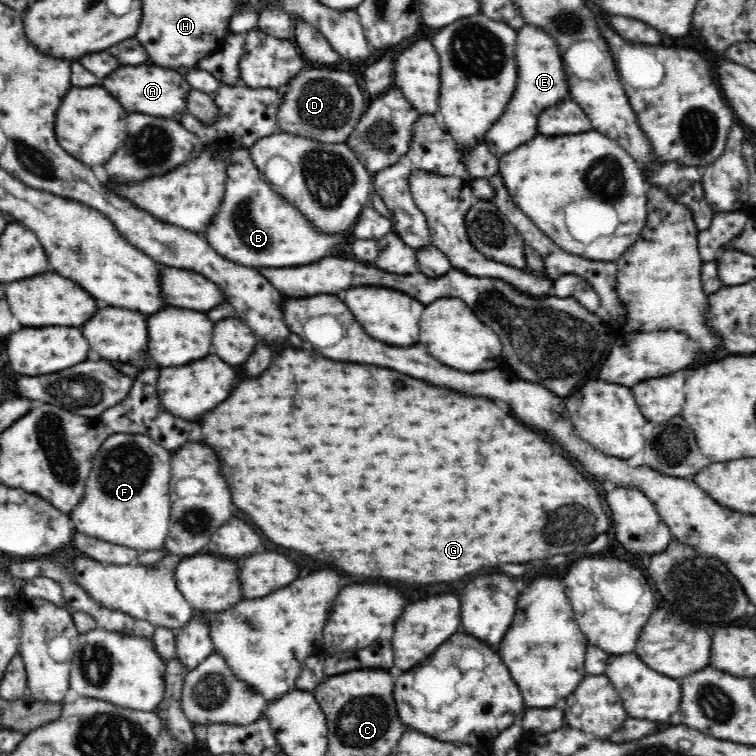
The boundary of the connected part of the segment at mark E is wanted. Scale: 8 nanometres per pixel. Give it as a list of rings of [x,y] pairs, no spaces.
[[[524,24],[524,28],[517,30],[516,66],[518,66],[518,86],[514,90],[512,98],[506,106],[504,114],[488,129],[485,134],[485,143],[489,149],[498,156],[506,152],[512,152],[528,140],[532,140],[538,134],[538,117],[540,112],[556,102],[566,100],[568,96],[568,84],[566,84],[566,72],[564,55],[557,46],[557,41],[550,36],[544,28],[536,28],[533,24]]]

